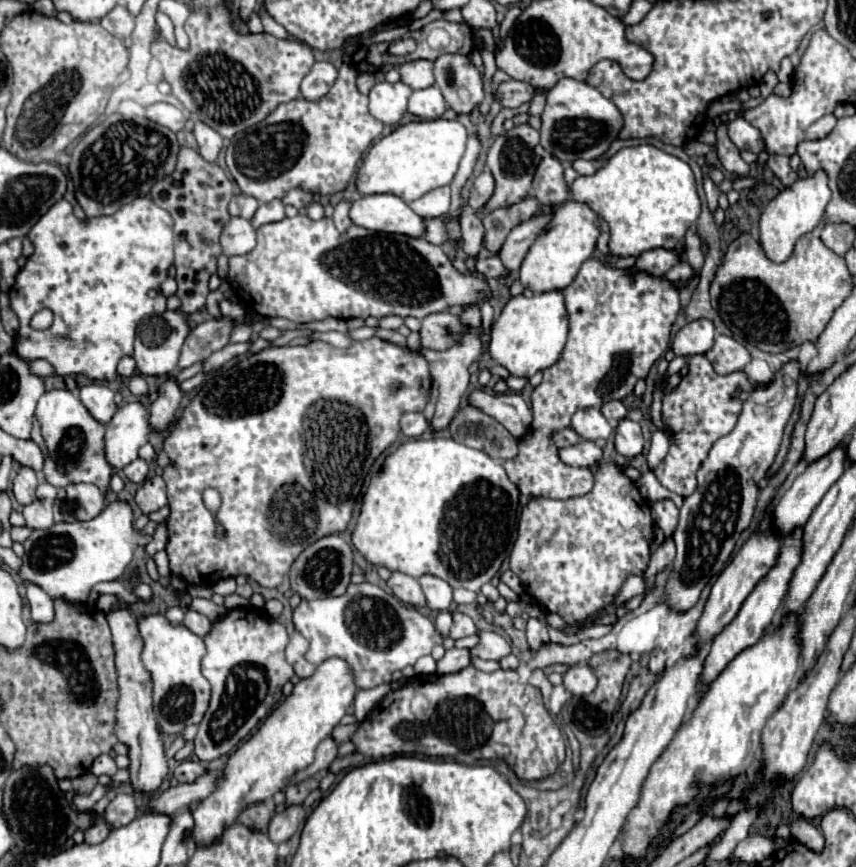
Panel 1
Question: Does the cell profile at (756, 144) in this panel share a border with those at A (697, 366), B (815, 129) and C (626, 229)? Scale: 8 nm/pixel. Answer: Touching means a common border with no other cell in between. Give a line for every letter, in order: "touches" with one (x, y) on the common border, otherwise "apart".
A: apart
B: apart
C: apart

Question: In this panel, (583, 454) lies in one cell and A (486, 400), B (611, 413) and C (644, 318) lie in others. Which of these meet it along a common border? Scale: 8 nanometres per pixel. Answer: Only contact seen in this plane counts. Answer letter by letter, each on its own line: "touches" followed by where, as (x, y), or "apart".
A: apart
B: apart
C: touches (570, 464)

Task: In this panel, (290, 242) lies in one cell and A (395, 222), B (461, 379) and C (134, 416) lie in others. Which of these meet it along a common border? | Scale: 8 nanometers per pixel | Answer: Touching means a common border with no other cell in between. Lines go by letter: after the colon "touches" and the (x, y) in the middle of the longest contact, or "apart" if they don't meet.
A: touches (386, 232)
B: touches (471, 304)
C: apart

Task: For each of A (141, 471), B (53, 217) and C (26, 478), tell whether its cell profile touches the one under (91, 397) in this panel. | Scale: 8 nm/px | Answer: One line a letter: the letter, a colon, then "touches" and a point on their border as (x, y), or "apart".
A: apart
B: touches (102, 381)
C: apart

